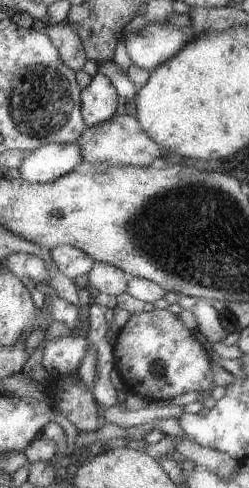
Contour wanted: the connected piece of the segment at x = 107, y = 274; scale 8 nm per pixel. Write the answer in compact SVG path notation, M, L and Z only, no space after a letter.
M97 262L91 268L89 275L92 286L99 292L112 294L118 298L128 290L130 276L117 266Z

